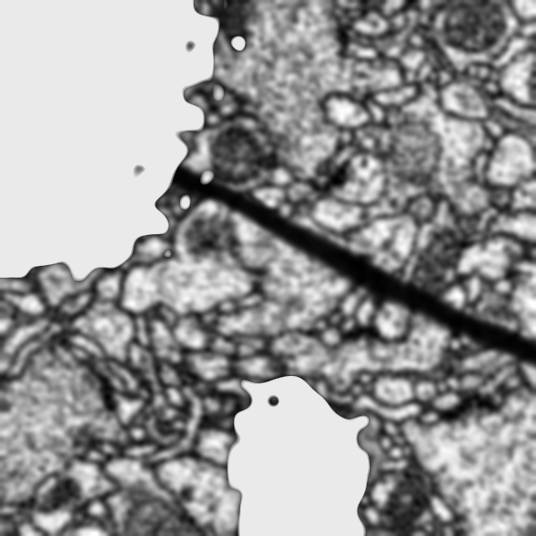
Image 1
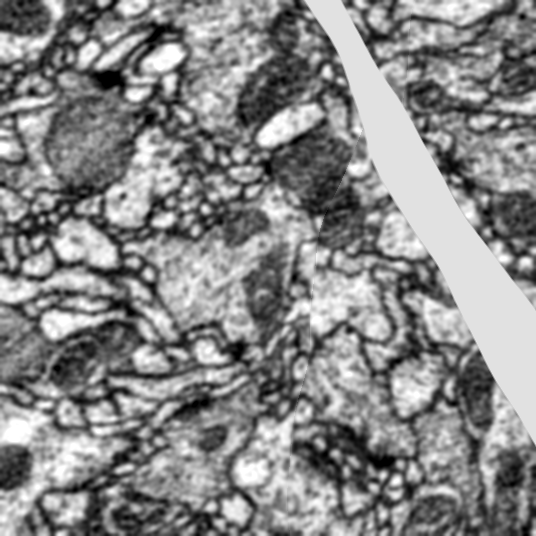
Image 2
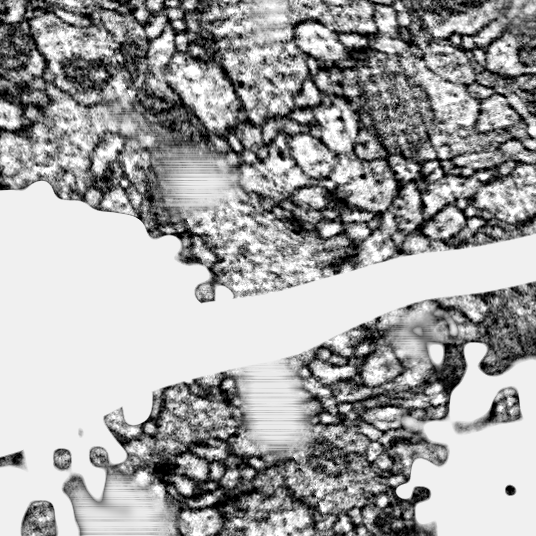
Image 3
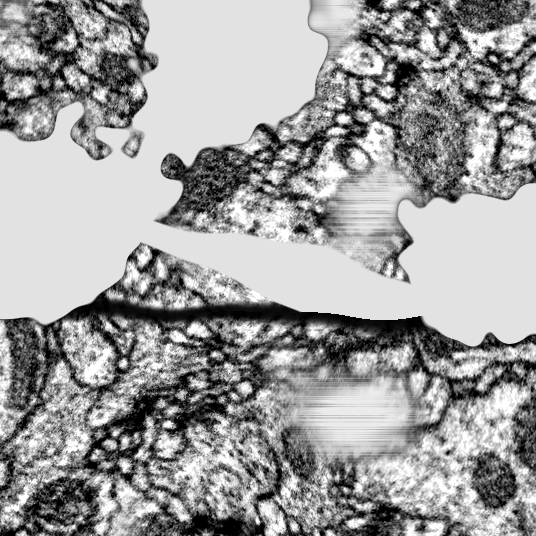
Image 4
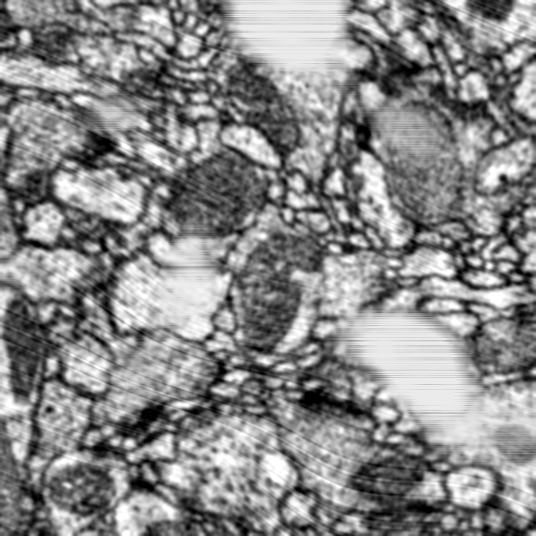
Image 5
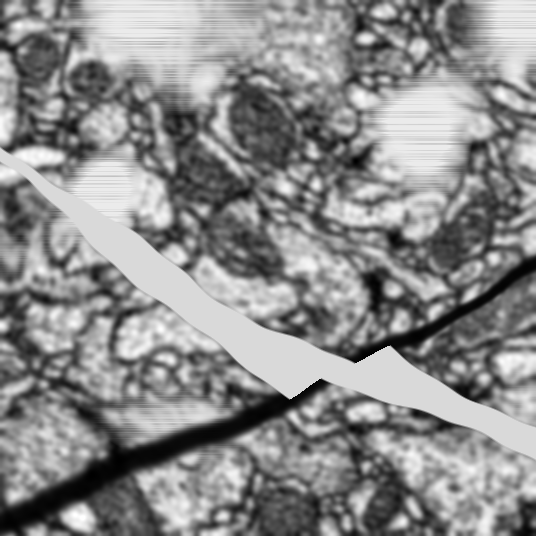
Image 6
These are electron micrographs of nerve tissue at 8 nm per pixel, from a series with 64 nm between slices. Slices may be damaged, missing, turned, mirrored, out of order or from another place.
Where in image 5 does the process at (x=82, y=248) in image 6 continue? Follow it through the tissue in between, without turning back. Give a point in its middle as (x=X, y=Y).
(x=41, y=225)

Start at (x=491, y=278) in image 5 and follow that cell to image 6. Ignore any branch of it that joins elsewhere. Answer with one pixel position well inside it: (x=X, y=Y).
(x=470, y=272)

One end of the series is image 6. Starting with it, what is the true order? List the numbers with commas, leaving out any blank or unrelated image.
6, 1, 3, 4, 2, 5

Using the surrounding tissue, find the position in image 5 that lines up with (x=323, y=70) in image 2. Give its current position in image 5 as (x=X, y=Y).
(x=216, y=87)

